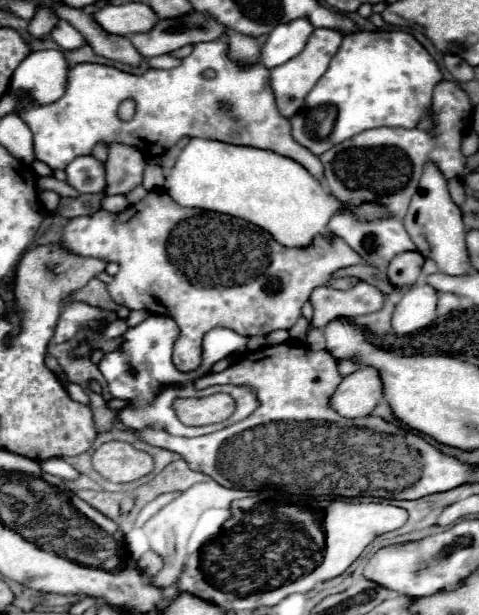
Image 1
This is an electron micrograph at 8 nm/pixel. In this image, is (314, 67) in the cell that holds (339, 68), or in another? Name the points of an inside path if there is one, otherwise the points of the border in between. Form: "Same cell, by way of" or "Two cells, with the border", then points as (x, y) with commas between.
Two cells, with the border (289, 118), (296, 116), (297, 112), (303, 109), (308, 93), (314, 88), (320, 77), (324, 75), (334, 55), (338, 52), (344, 34)

